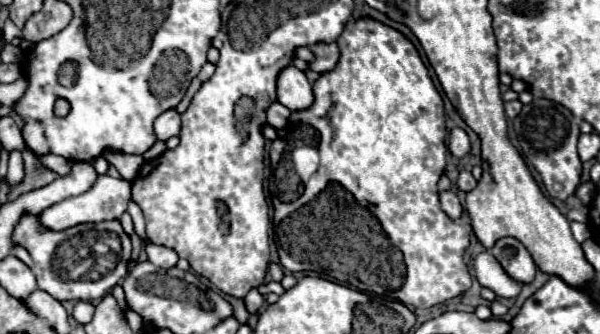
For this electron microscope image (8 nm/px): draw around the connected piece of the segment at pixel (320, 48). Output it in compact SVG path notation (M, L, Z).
M317 43L311 47L315 53L315 61L311 63L311 69L317 73L331 71L339 61L339 47L337 43Z

